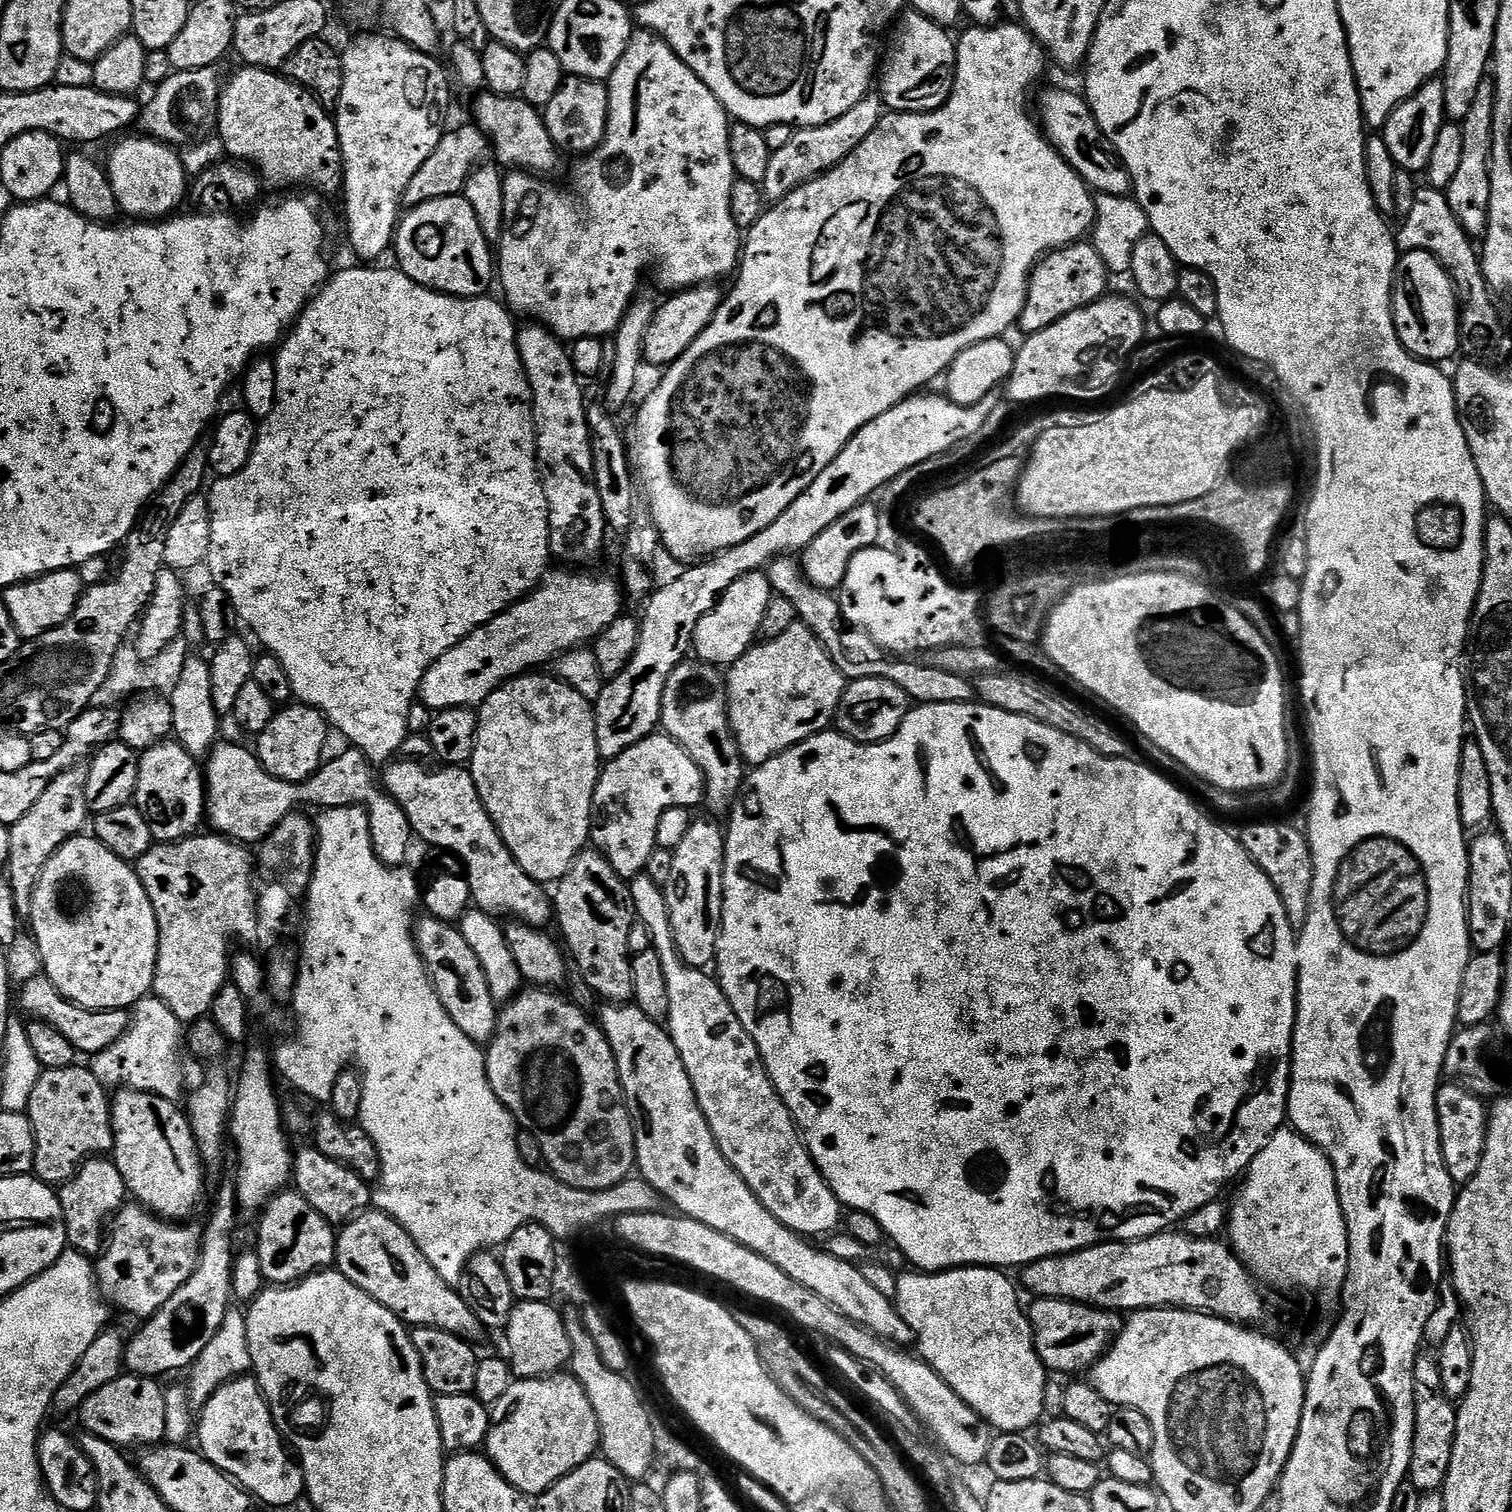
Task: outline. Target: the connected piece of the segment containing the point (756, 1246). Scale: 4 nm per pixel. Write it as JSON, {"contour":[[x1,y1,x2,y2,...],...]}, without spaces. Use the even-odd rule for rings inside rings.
{"contour":[[632,1002,605,1003,599,1009,598,1023,616,1059,624,1105,632,1119,636,1139,639,1175,658,1189,679,1215,702,1222,762,1254,762,1258,770,1258,782,1274,790,1274,794,1282,806,1286,806,1290,814,1290,818,1298,826,1298,830,1306,875,1336,900,1346,907,1345,907,1340,909,1343,913,1339,912,1331,898,1314,895,1303,874,1290,855,1263,832,1257,799,1232,792,1232,777,1222,774,1214,758,1202,750,1186,732,1169,698,1106,690,1074,686,1074,686,1066,682,1066,682,1058,667,1031,657,1021,646,1018]]}

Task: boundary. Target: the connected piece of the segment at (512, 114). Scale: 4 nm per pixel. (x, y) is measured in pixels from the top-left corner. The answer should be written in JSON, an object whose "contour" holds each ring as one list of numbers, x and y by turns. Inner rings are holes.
{"contour":[[487,90,477,96,480,97,472,108,476,115,474,123,488,139,494,156,496,152,495,163,508,170,523,170,540,178,548,178,562,156,546,130,541,109,520,96,496,96]]}

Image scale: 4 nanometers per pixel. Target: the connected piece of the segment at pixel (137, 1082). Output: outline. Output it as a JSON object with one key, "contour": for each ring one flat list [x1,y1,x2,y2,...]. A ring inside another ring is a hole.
{"contour":[[154,994,145,996,144,999,137,1002,137,1004,134,1005,134,1007,131,1009,128,1028,123,1032,120,1038,118,1040,115,1040,110,1046,106,1046,106,1050,97,1052,91,1057,92,1061,90,1061,90,1067,92,1073,94,1074,94,1078,98,1078,98,1082,104,1085,105,1089,108,1090,119,1090,123,1087,133,1088,134,1090,138,1090,139,1092,161,1096,162,1098,166,1098,167,1100,171,1100,173,1102,179,1101,179,1096,181,1095,181,1099,181,1097,183,1097,186,1092,186,1087,184,1088,184,1060,182,1057,180,1057,180,1044,182,1048,182,1041,185,1039,186,1032,185,1029,182,1030,180,1028,183,1028,182,1021,180,1021,178,1017,174,1015,174,1013,170,1010,170,1006,166,1006]]}

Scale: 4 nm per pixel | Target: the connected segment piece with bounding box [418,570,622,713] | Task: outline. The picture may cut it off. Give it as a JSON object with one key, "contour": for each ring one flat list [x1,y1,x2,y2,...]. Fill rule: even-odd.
{"contour":[[564,570,568,572,545,571,544,579,537,584,534,591,524,599,511,604,502,614,498,614,481,628,476,628,462,642,458,642,426,674,420,683,419,703,432,710,441,712,447,708,471,708,483,704,490,694,494,694,507,684,509,680,531,673,539,664,555,661,557,657,571,648,579,648,595,641,596,635,610,622,614,622,622,614,622,588,619,583,607,580,604,576,591,576,588,570]]}

